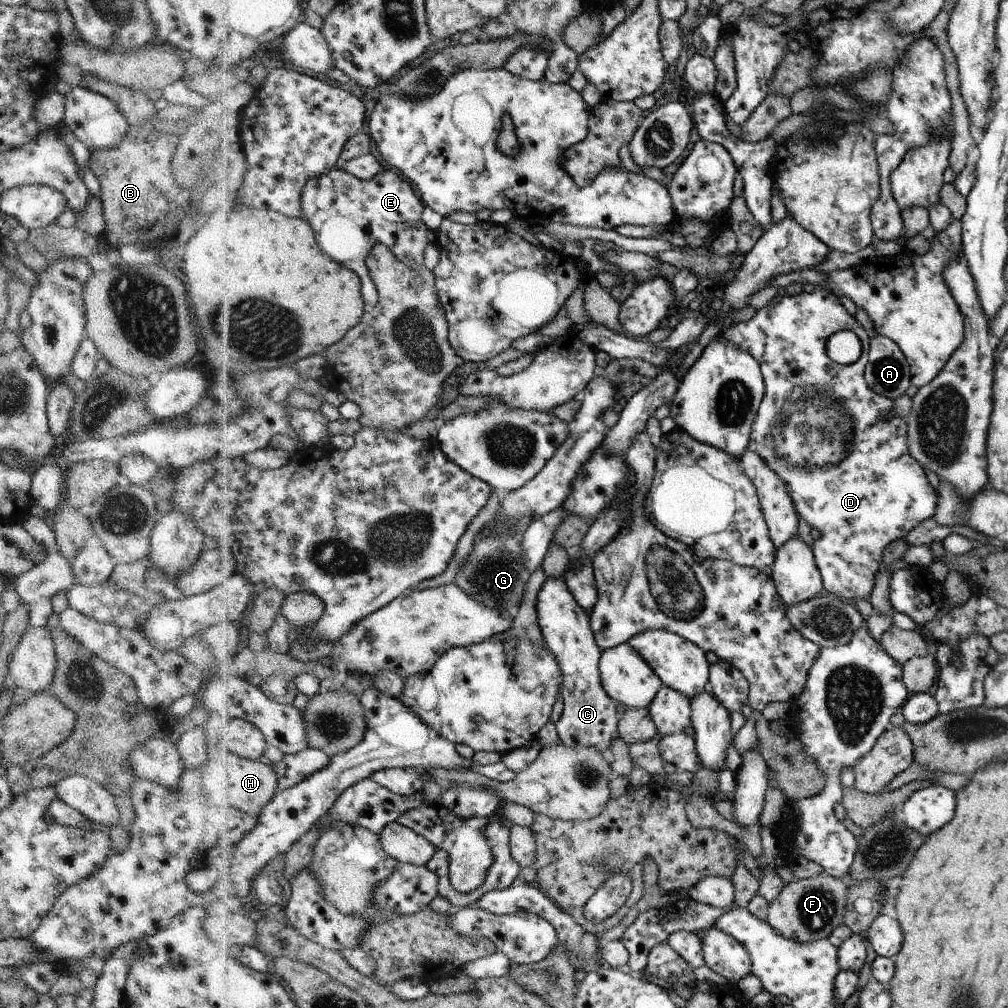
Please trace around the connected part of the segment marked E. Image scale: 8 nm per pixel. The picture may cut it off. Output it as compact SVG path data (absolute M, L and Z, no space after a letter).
M337 167L329 174L312 178L308 182L303 193L303 218L308 220L315 228L317 242L332 259L335 259L343 266L354 270L363 279L363 294L368 307L380 303L380 294L375 279L371 276L367 259L371 257L372 250L377 245L386 244L393 252L408 266L424 265L424 252L430 244L430 230L422 218L425 203L423 199L412 191L413 185L410 181L404 180L398 172L392 170L383 171L373 180L362 181L354 174L347 172L345 168Z

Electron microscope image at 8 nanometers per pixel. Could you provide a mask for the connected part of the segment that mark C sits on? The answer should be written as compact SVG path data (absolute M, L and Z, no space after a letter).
M558 578L546 579L538 592L535 607L543 640L562 670L561 695L564 710L560 720L555 723L558 737L562 745L569 748L595 747L607 752L611 743L619 736L619 730L616 730L618 708L610 700L599 674L602 651L591 630L590 614L575 602L565 580Z

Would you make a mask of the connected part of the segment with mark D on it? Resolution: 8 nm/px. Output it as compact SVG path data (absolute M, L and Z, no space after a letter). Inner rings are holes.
M807 288L801 294L798 294L798 296L788 296L784 293L769 304L766 304L764 308L757 310L756 316L748 320L748 322L734 323L722 329L719 336L729 344L747 351L754 359L758 360L759 366L762 368L763 382L766 384L766 394L759 405L758 417L751 425L748 449L758 454L764 460L764 463L767 463L767 466L785 483L800 518L805 520L812 529L820 531L820 539L812 544L811 550L814 552L815 562L823 574L825 591L845 601L853 602L856 598L868 600L875 584L875 575L883 564L883 553L886 546L896 540L904 539L908 534L912 534L912 529L916 527L916 524L920 524L922 520L934 518L934 510L937 510L936 506L939 506L939 504L936 504L939 496L936 496L937 491L928 484L926 474L924 474L920 464L908 453L908 418L896 414L896 416L884 420L884 412L896 410L897 399L878 395L868 386L865 374L873 337L872 334L868 334L868 330L864 330L864 322L860 322L860 318L856 318L856 314L852 314L852 310L848 310L848 306L844 306L844 304L844 299L840 299L839 296L827 289ZM839 331L854 332L860 340L862 356L858 358L857 362L850 365L840 365L834 363L828 357L826 344L830 336Z

